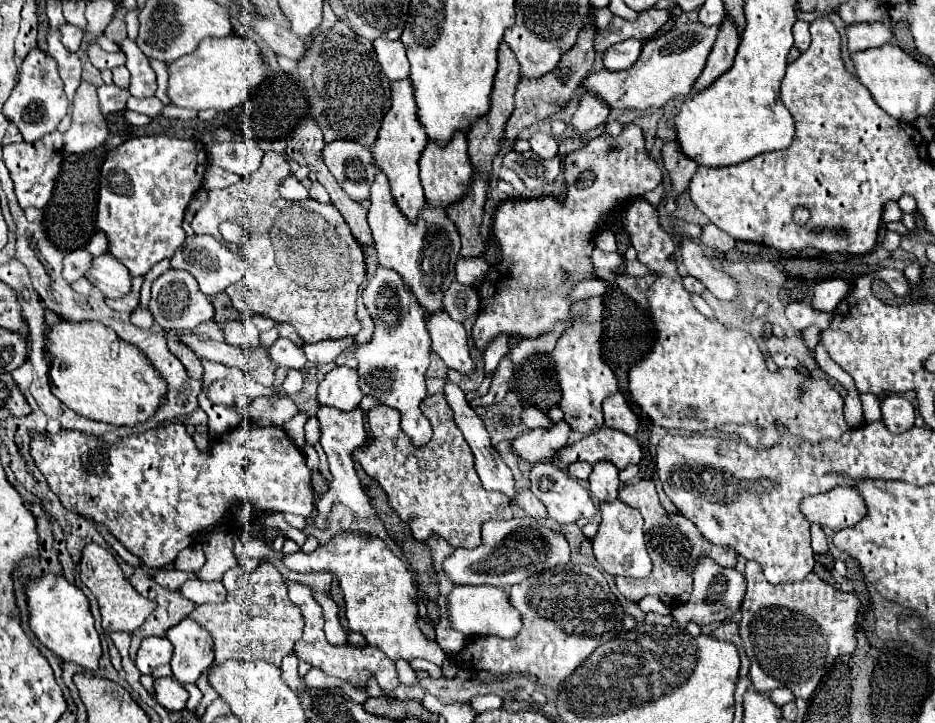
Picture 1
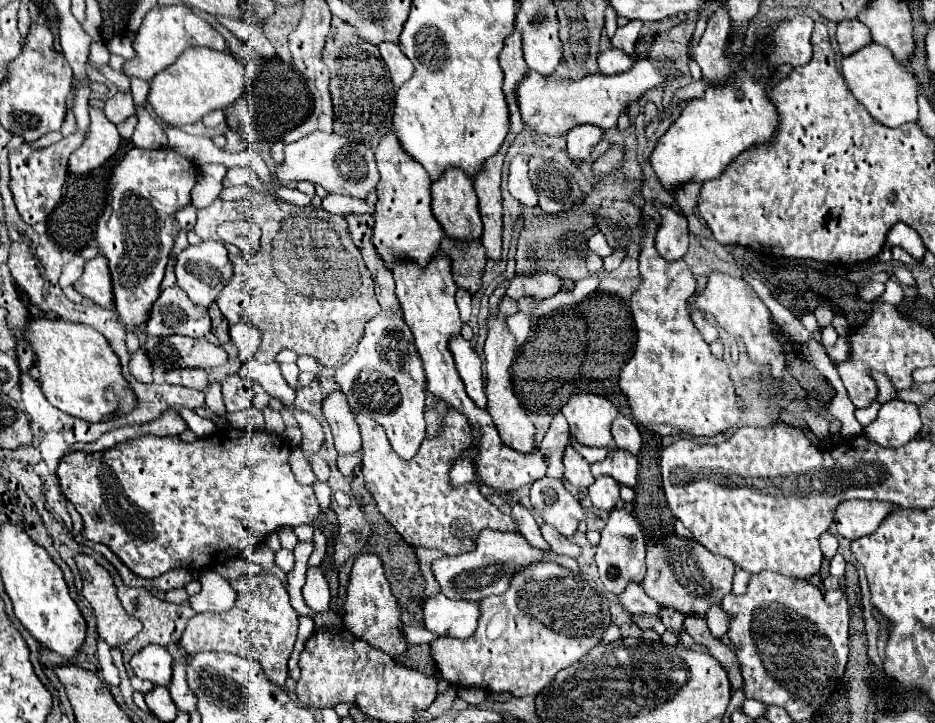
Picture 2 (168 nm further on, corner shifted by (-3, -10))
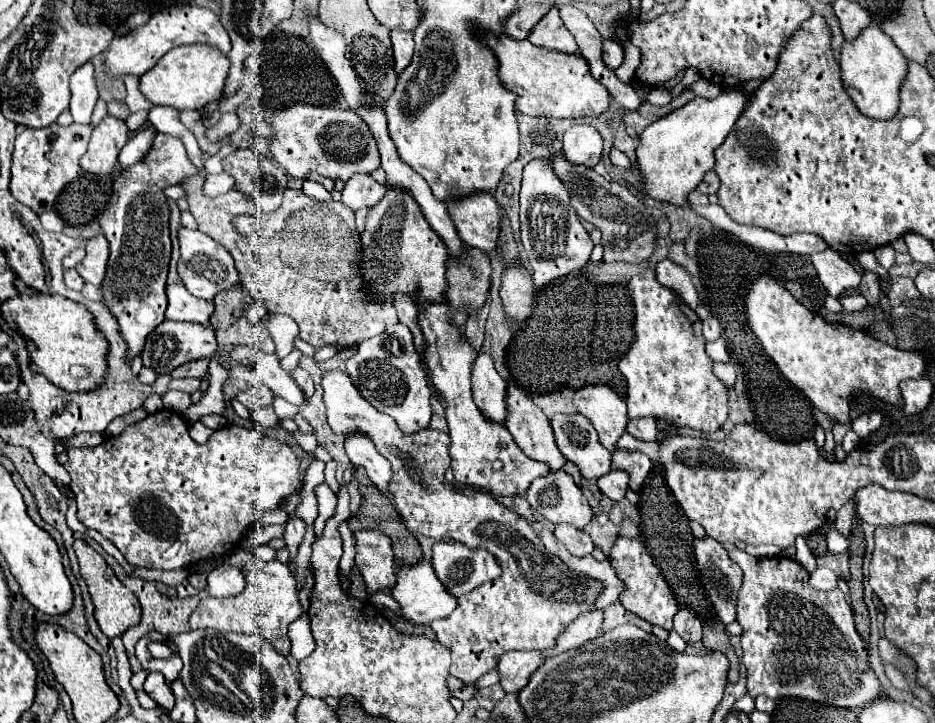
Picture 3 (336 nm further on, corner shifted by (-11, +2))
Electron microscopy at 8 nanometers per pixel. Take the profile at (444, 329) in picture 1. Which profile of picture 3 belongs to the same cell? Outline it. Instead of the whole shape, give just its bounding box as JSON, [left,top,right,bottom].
[473,352,507,422]

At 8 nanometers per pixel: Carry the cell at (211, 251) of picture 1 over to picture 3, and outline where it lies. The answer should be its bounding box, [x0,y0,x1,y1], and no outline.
[179,228,237,300]

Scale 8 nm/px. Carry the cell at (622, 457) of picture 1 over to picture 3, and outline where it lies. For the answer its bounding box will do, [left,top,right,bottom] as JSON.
[611,448,653,492]

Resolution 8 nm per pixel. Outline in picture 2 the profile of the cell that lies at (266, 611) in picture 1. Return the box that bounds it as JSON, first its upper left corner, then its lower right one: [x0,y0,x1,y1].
[181,574,299,688]

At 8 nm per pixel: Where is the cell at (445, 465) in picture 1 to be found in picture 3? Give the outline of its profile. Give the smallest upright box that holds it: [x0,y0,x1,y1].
[321,372,599,700]

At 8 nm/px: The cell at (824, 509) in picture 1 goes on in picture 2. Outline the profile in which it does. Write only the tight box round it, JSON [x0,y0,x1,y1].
[835,500,893,540]

